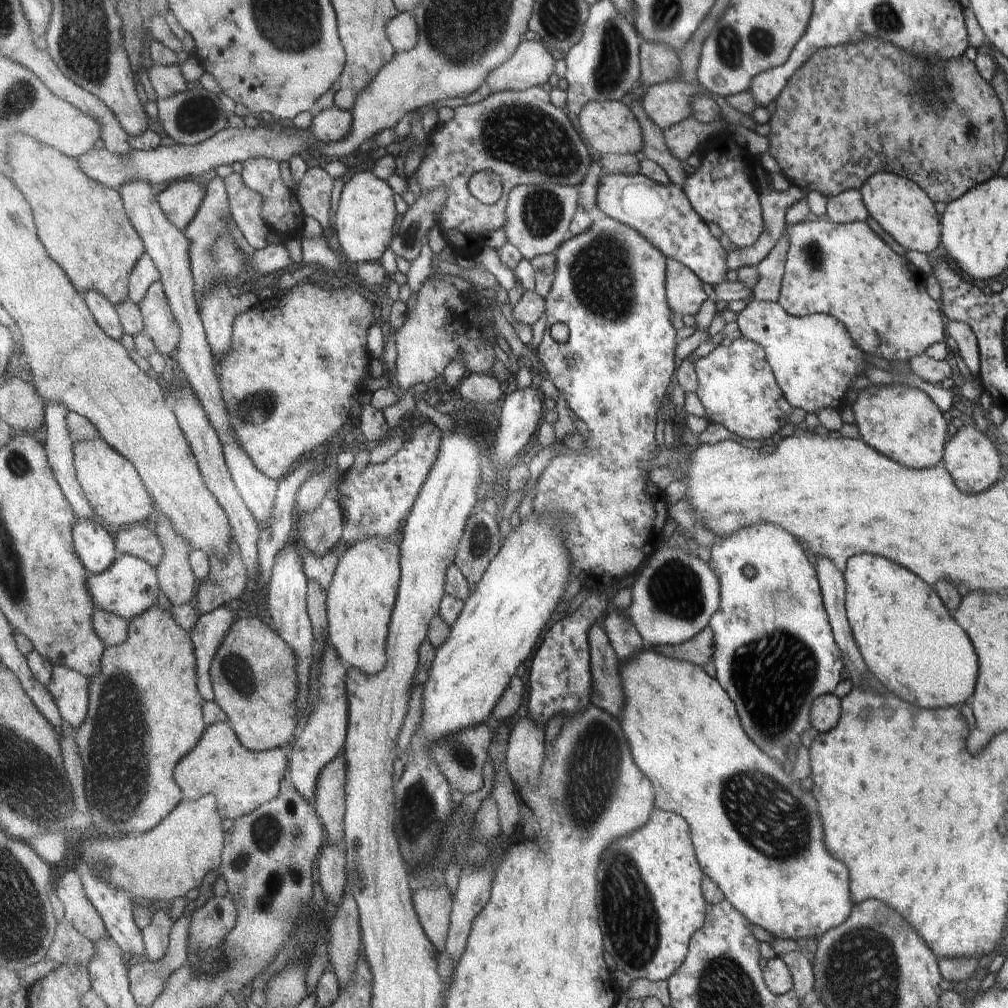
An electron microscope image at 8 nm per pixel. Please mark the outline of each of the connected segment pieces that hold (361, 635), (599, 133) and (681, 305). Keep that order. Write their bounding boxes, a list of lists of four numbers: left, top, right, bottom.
[[327,537,402,674],[578,100,645,155],[666,258,707,316]]

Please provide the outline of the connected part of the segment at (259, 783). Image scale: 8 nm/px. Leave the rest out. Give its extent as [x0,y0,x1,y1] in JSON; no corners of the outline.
[174,722,289,820]

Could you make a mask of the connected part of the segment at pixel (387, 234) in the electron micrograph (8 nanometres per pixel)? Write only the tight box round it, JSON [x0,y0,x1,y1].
[334,171,397,263]

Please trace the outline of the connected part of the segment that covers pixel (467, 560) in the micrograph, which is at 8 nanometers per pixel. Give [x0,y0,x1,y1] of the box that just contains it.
[455,510,502,584]

